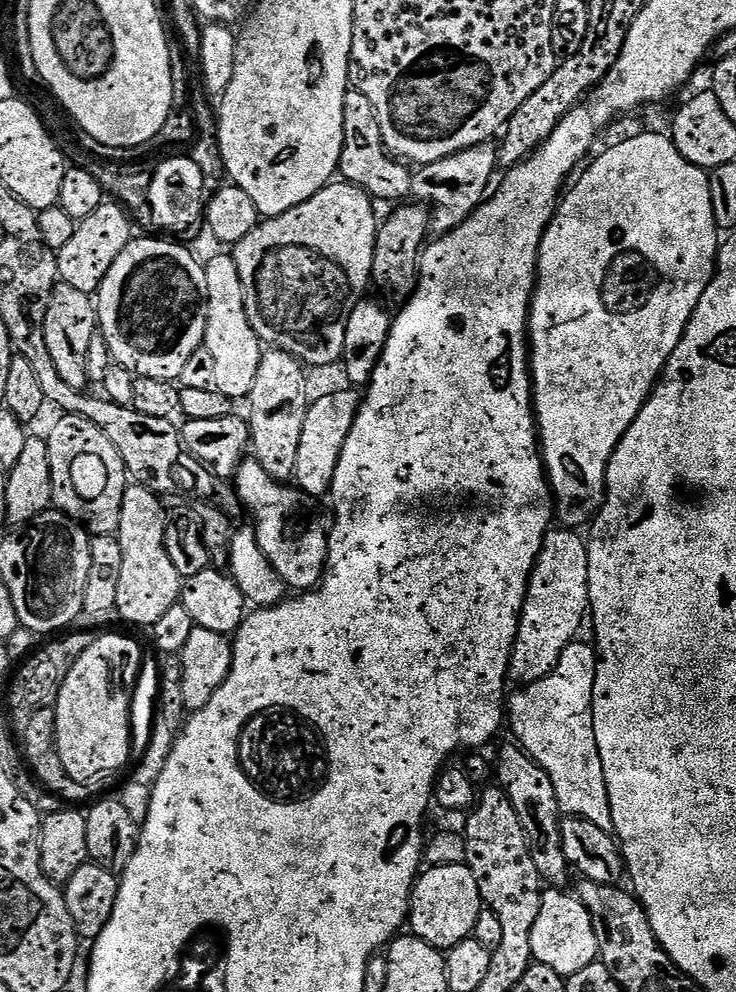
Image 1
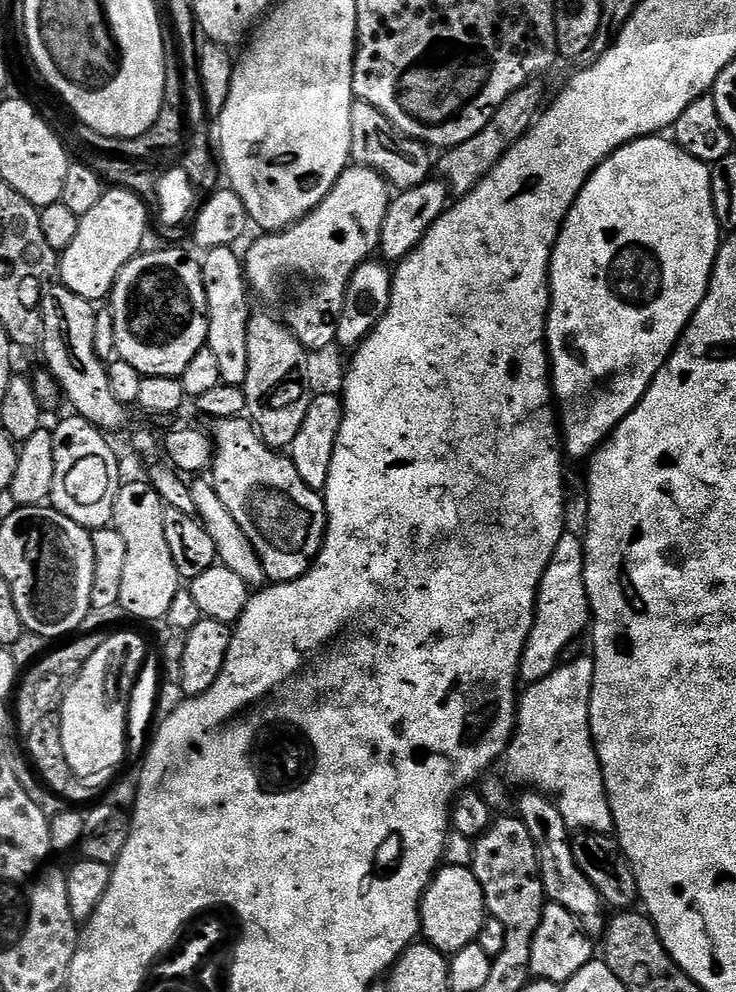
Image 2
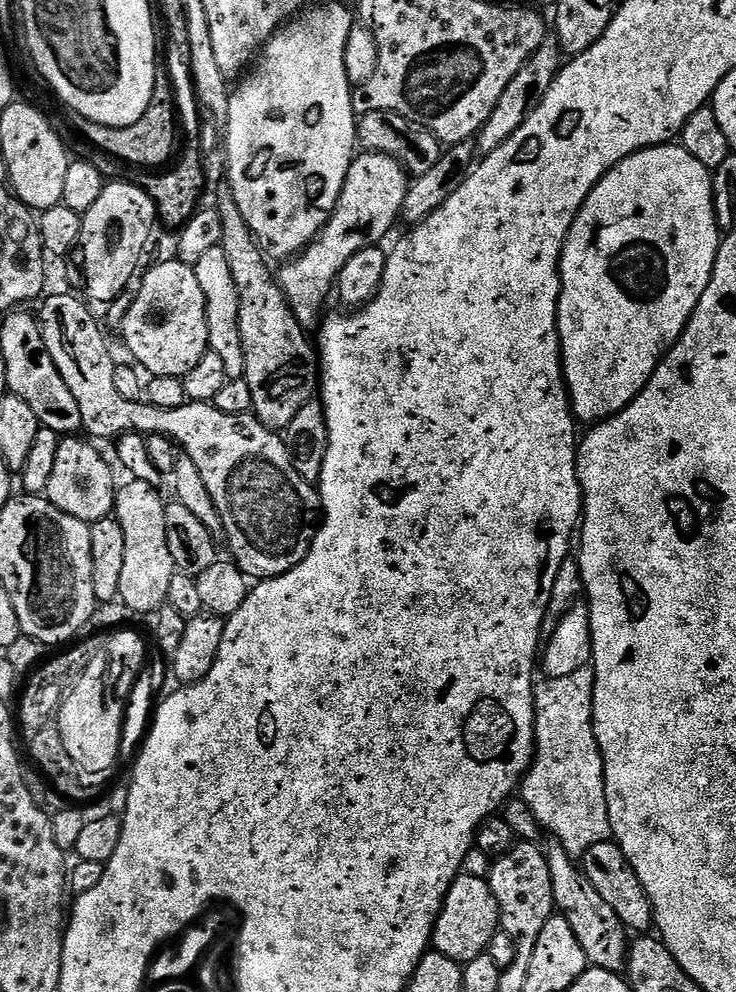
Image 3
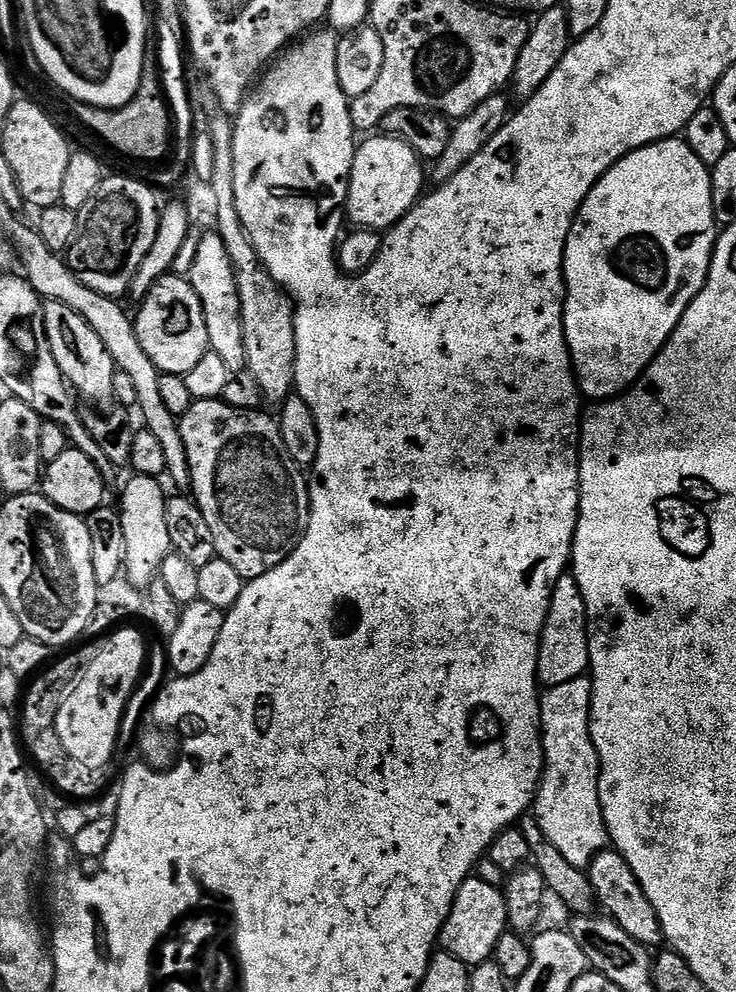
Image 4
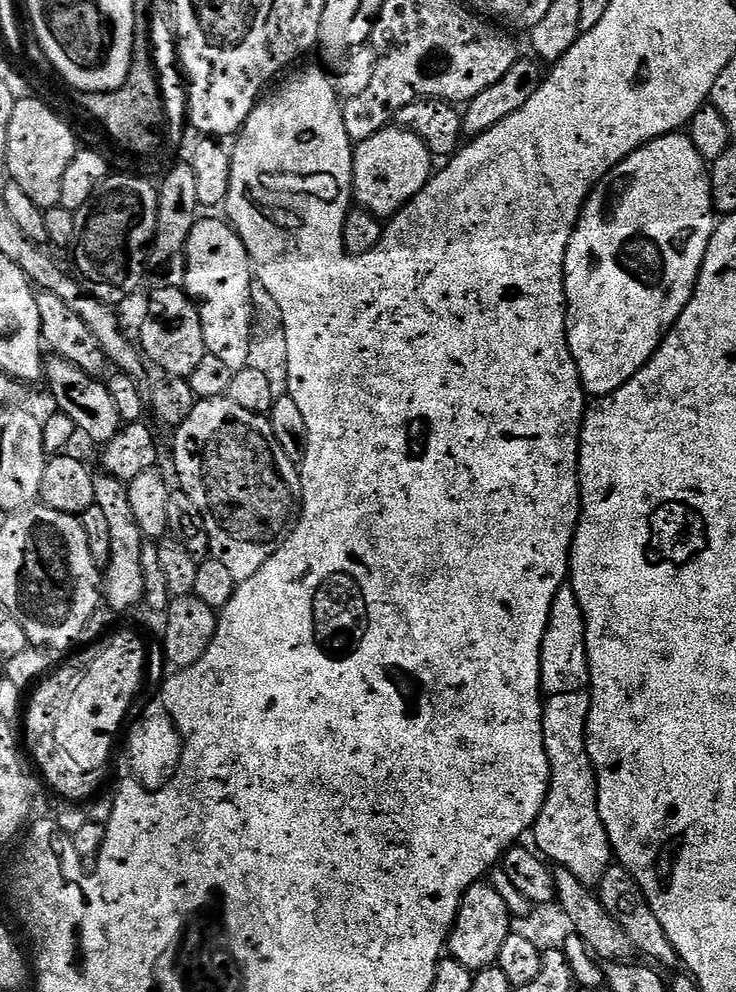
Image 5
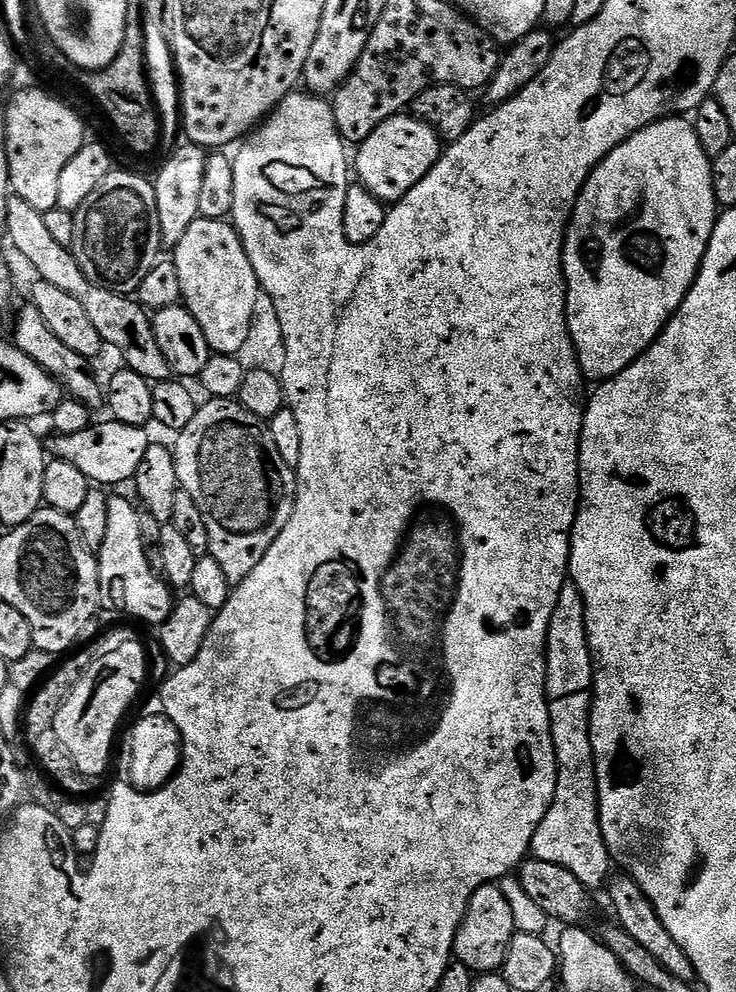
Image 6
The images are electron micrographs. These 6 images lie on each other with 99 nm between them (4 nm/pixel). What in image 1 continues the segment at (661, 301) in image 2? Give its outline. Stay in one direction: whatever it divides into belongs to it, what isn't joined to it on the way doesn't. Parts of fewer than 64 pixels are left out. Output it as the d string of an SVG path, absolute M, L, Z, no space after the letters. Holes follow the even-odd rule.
M648 130L603 150L605 152L592 165L589 163L579 173L580 181L576 185L573 183L563 193L556 216L544 231L540 243L540 261L536 267L536 292L532 296L532 313L528 316L532 398L536 409L536 427L540 437L540 451L544 458L544 470L548 473L548 486L555 497L554 512L559 523L565 528L575 530L581 527L579 524L587 525L604 505L604 483L610 458L618 442L622 442L626 430L630 430L630 422L638 418L642 406L656 387L656 381L663 376L670 354L674 354L706 286L716 272L718 255L718 229L714 222L714 206L710 206L709 173L705 169L682 158L682 154L667 135L659 136L658 133Z

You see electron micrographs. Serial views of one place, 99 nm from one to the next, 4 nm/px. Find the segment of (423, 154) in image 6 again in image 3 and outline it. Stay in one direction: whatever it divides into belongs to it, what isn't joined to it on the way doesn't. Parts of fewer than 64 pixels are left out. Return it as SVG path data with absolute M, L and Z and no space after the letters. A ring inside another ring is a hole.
M381 152L359 153L361 156L343 173L344 185L339 185L332 215L324 223L315 240L303 252L281 263L278 268L280 288L286 294L288 305L305 330L312 330L321 323L320 307L331 297L342 266L358 254L358 250L381 243L380 239L401 219L400 211L408 193L410 177L404 167Z

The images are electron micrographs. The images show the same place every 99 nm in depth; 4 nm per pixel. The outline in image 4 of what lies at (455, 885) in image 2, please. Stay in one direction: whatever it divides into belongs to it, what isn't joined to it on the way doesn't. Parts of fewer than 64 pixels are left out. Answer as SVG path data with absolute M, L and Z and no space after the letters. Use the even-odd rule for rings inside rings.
M469 878L462 882L454 898L454 906L442 926L438 944L443 951L458 958L463 964L469 966L487 964L496 955L498 938L502 938L506 931L509 931L508 911L503 891L490 886L490 882Z

